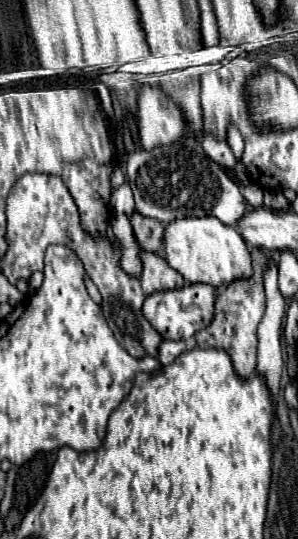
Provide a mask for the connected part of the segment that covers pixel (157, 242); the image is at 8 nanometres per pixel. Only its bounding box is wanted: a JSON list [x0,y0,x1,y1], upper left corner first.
[130,213,164,253]

